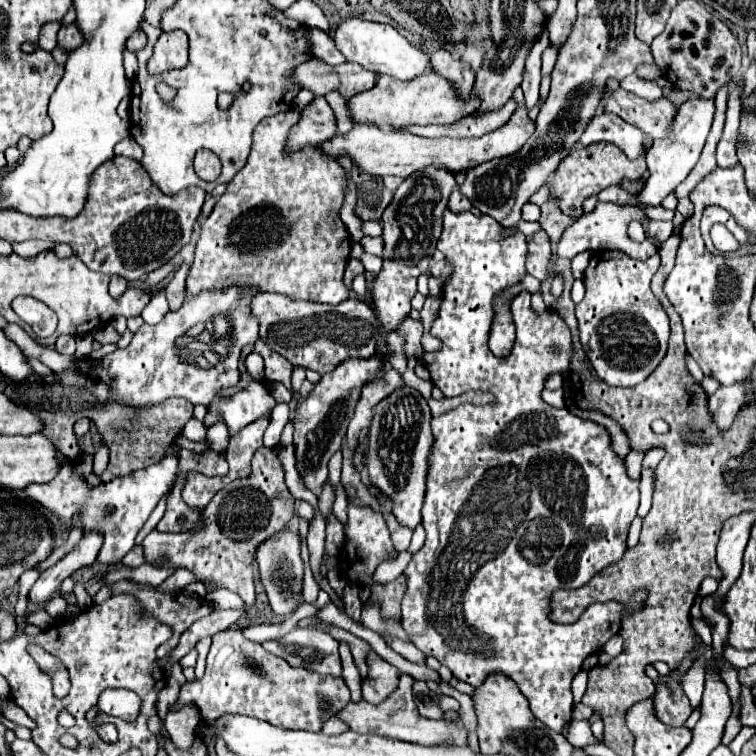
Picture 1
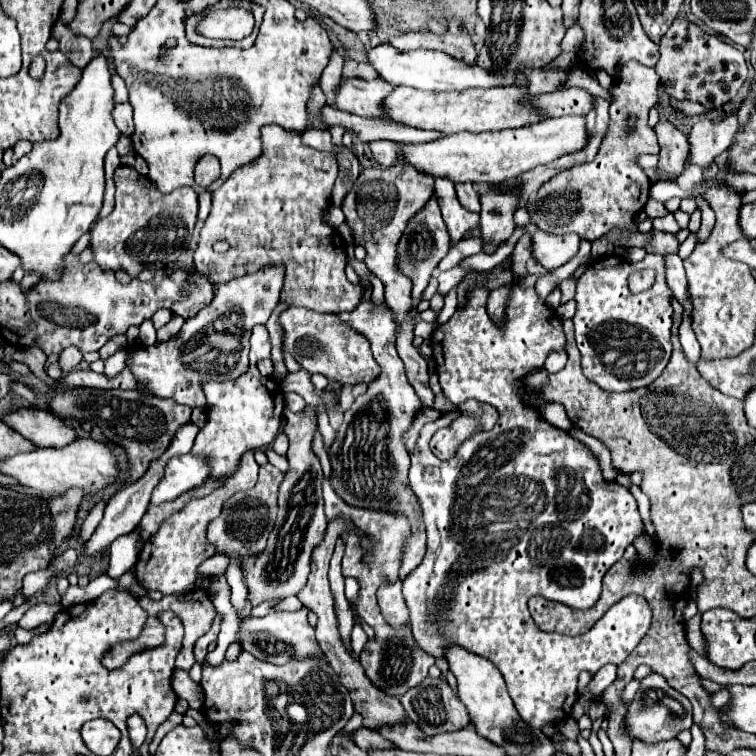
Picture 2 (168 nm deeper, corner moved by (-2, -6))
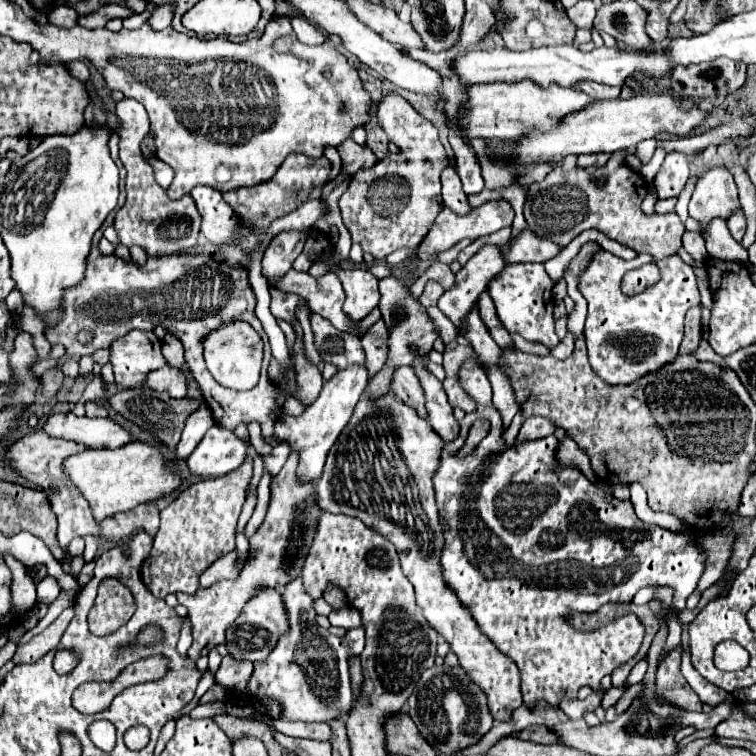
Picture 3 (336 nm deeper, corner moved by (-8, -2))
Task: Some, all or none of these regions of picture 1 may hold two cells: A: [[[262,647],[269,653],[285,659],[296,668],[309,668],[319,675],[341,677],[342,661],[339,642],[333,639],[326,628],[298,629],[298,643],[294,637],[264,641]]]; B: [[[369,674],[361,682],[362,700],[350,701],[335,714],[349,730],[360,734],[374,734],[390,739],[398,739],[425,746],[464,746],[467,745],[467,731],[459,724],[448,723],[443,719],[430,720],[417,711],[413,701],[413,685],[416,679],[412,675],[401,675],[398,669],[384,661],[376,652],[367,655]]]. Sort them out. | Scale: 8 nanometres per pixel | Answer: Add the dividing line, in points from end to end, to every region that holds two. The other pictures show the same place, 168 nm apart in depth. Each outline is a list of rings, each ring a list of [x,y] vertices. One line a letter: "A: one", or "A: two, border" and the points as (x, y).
A: one
B: two, border (400, 676), (397, 687), (380, 702), (374, 704), (362, 700)

